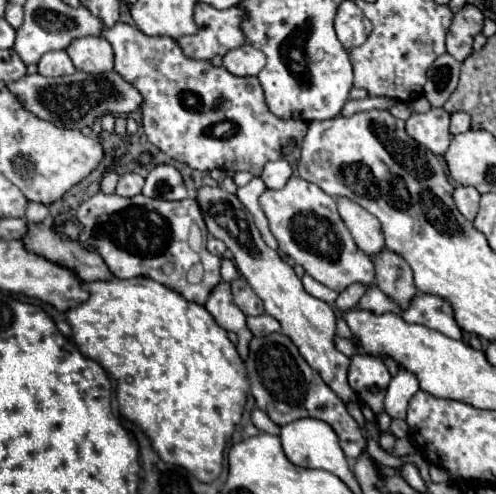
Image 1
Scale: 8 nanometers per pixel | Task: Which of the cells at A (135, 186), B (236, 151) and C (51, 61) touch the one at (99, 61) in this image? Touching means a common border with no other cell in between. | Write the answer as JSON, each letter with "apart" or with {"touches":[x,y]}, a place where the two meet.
{"A":"apart","B":{"touches":[111,49]},"C":{"touches":[71,59]}}

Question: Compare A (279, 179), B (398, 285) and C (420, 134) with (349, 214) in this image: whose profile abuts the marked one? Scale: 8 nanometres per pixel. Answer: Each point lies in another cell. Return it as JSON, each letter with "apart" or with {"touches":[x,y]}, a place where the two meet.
{"A":"apart","B":{"touches":[379,253]},"C":"apart"}

